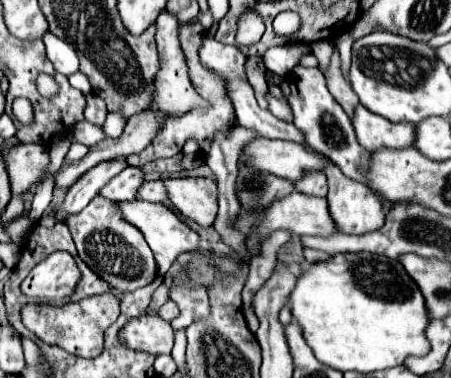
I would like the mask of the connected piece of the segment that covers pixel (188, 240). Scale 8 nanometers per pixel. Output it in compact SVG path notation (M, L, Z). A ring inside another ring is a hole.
M130 201L130 203L116 203L118 209L122 211L124 219L130 221L134 227L138 227L146 239L146 243L150 245L154 257L156 257L156 263L158 263L158 273L160 275L166 275L166 271L170 269L170 265L176 261L176 257L180 253L186 253L186 251L198 251L200 247L200 235L196 231L192 231L184 221L178 219L178 215L168 209L166 205L162 203L150 203L150 201Z

